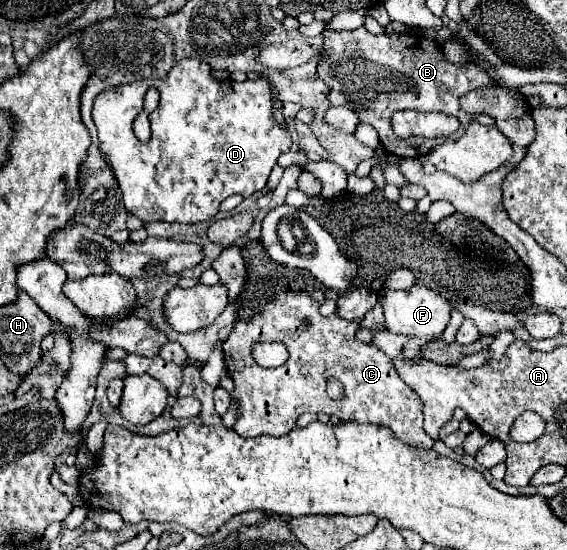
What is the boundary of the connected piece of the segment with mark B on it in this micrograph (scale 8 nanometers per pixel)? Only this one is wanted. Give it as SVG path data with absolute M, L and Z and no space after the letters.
M359 27L357 31L343 31L343 33L325 33L323 39L323 53L317 63L317 75L335 91L343 93L353 103L359 103L355 107L355 115L359 123L367 123L377 129L381 137L381 145L387 153L393 153L401 159L413 157L419 159L427 155L431 149L435 149L443 139L397 139L391 131L389 117L395 111L443 111L453 113L459 121L459 135L469 127L473 119L493 125L493 119L487 115L467 115L459 109L459 97L467 91L473 91L477 87L491 85L491 79L485 71L481 71L475 65L467 65L463 69L451 65L443 53L439 43L425 39L421 33L411 35L373 35L365 27Z

